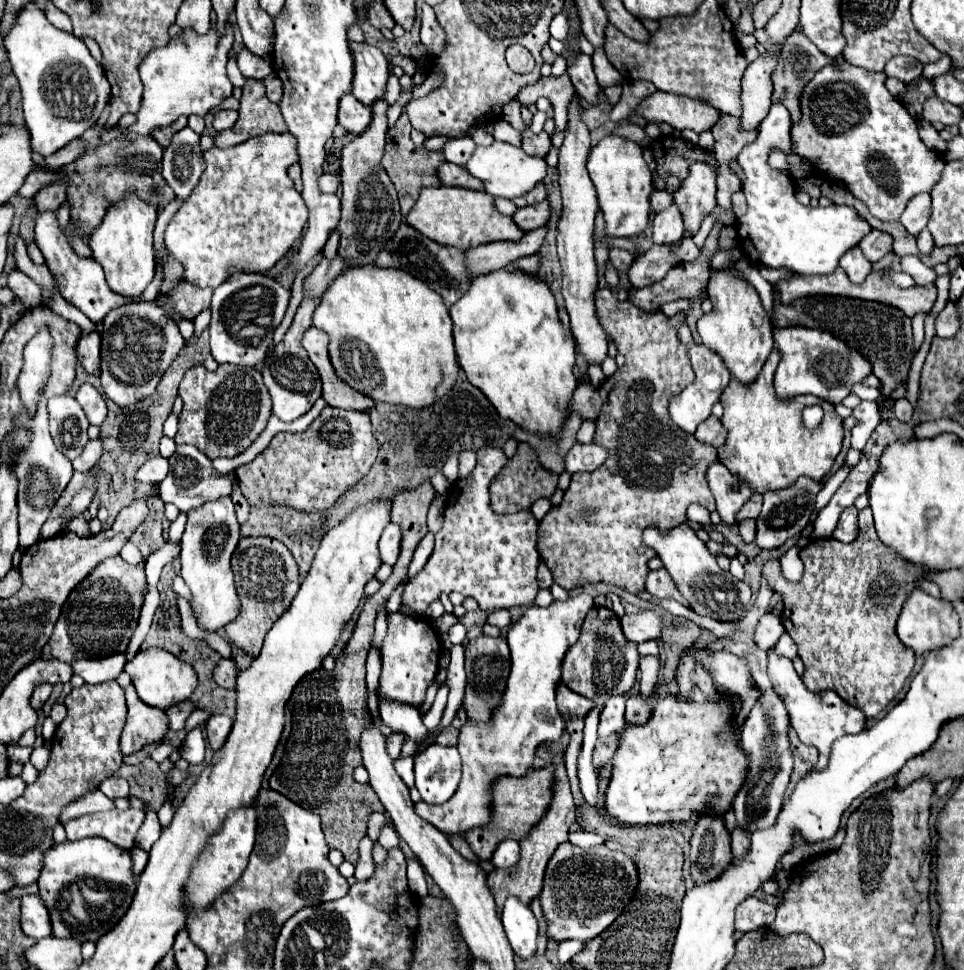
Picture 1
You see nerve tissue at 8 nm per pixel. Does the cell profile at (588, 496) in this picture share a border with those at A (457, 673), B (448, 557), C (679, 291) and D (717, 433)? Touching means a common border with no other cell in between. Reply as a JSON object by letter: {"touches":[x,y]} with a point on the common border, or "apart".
{"A":"apart","B":{"touches":[536,541]},"C":{"touches":[642,309]},"D":{"touches":[704,441]}}

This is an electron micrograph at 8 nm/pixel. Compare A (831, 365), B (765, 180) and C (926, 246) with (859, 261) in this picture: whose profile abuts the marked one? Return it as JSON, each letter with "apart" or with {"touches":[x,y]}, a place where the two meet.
{"A":"apart","B":{"touches":[844,253]},"C":"apart"}

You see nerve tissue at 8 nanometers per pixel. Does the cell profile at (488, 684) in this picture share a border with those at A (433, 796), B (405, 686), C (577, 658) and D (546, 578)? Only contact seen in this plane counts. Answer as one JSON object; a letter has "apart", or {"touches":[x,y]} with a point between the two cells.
{"A":"apart","B":"apart","C":"apart","D":"apart"}

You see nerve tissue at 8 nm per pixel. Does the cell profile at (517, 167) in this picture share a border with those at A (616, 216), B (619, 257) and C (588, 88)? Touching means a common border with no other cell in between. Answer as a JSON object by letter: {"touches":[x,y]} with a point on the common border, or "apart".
{"A":"apart","B":"apart","C":"apart"}

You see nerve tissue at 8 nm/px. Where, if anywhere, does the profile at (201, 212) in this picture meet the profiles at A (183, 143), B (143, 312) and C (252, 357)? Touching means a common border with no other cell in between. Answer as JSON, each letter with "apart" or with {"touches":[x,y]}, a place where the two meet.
{"A":{"touches":[200,177]},"B":"apart","C":{"touches":[253,272]}}

